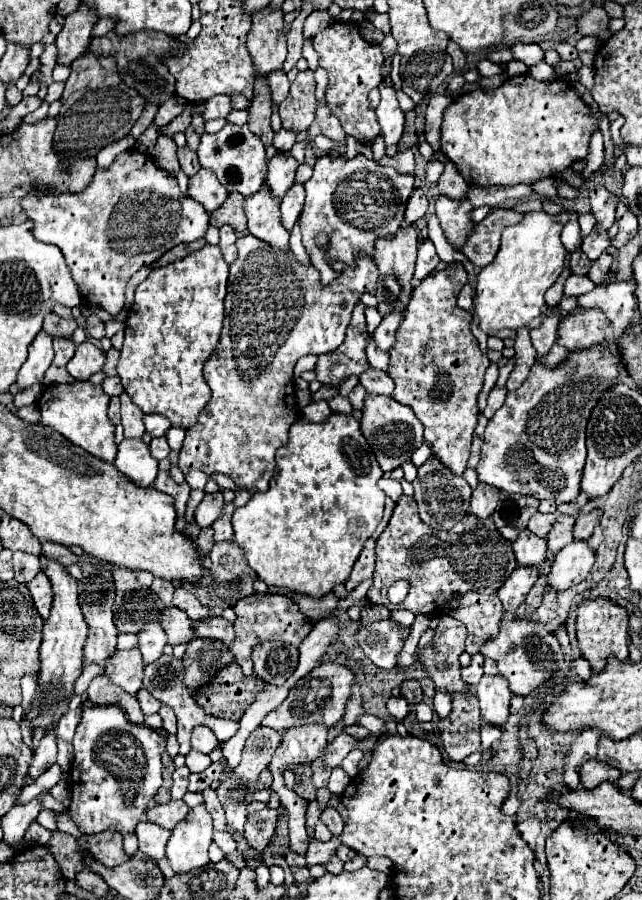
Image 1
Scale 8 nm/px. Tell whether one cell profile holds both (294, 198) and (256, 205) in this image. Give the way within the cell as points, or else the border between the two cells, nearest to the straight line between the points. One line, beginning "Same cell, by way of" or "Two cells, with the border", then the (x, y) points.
Two cells, with the border (280, 201), (281, 224), (283, 225), (283, 228), (285, 228), (285, 230), (288, 230), (290, 233)

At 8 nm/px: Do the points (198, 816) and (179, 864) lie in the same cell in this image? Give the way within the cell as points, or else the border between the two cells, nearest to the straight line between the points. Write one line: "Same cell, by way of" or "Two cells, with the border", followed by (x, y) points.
Same cell, by way of (192, 840)

